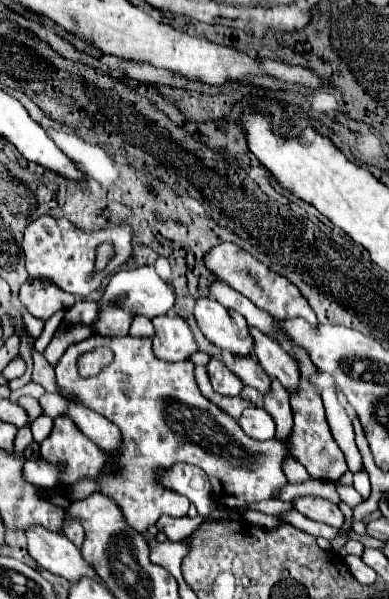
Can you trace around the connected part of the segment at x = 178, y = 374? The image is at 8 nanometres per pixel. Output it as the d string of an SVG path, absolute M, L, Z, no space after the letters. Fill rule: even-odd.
M88 338L80 344L72 344L56 366L56 382L60 382L64 390L72 390L72 394L76 394L74 402L96 410L114 422L122 432L122 444L110 458L110 454L96 446L72 422L64 420L66 416L58 416L50 436L40 442L40 458L44 458L44 462L64 466L58 482L62 490L70 490L82 478L98 480L98 492L120 504L128 526L140 532L146 532L148 526L156 524L162 514L186 516L188 512L188 498L156 484L156 470L168 468L174 462L200 466L208 474L208 480L212 480L216 504L228 508L242 508L244 504L272 498L286 484L286 476L282 472L282 462L286 456L294 456L302 466L306 466L312 478L336 482L348 470L348 466L328 428L322 400L310 382L310 374L318 370L312 366L302 348L292 344L288 346L298 358L302 374L300 390L290 396L294 428L288 442L278 442L276 438L256 442L242 432L234 418L224 414L200 394L194 380L192 362L170 364L158 360L152 354L150 338ZM100 346L110 348L114 352L114 360L94 378L82 378L78 372L78 358ZM108 460L116 466L114 472L106 470Z

